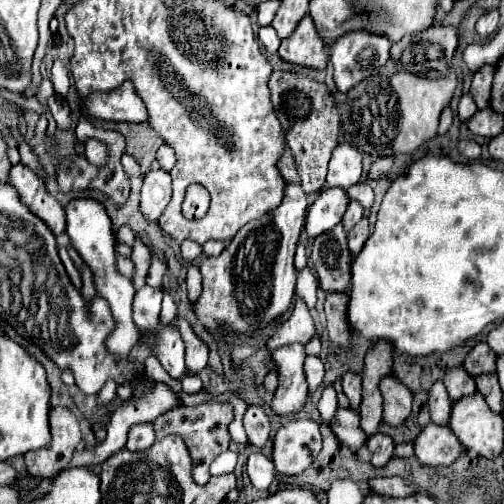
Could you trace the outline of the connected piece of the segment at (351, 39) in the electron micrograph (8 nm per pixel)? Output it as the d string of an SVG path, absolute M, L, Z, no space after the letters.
M350 32L330 46L334 84L338 92L348 92L364 78L376 74L390 58L392 42L378 34Z

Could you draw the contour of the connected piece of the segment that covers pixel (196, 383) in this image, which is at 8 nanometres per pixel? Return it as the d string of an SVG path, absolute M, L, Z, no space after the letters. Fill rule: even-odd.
M186 374L186 376L182 378L182 392L192 394L192 392L200 392L200 390L202 390L202 380L200 380L200 376L196 376L196 374Z

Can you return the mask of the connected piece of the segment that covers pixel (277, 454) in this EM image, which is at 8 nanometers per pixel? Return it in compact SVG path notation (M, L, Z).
M310 418L286 422L274 438L274 466L280 474L304 472L322 448L320 424Z

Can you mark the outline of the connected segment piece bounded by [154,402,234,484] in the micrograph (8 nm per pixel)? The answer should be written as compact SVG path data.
M204 402L200 406L178 406L174 410L164 412L162 416L158 416L154 420L154 430L156 430L156 440L168 436L168 434L178 434L182 436L182 440L188 446L188 452L192 456L194 468L192 468L192 476L194 482L198 484L206 484L210 480L210 462L222 454L224 450L228 450L230 444L230 432L228 432L228 424L234 420L234 408L228 402Z

